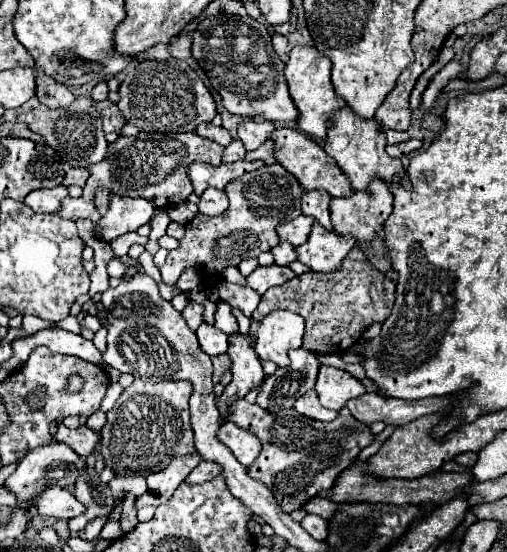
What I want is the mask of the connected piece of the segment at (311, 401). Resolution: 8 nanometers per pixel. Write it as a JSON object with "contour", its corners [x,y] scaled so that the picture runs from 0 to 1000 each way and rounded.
{"contour":[[[617,705],[606,708],[602,716],[594,716],[582,726],[582,741],[598,755],[609,755],[609,759],[621,759],[621,763],[645,763],[645,766],[657,763],[657,755],[665,752],[665,745],[653,745],[653,741],[633,737],[633,730],[625,723],[625,712]]]}

